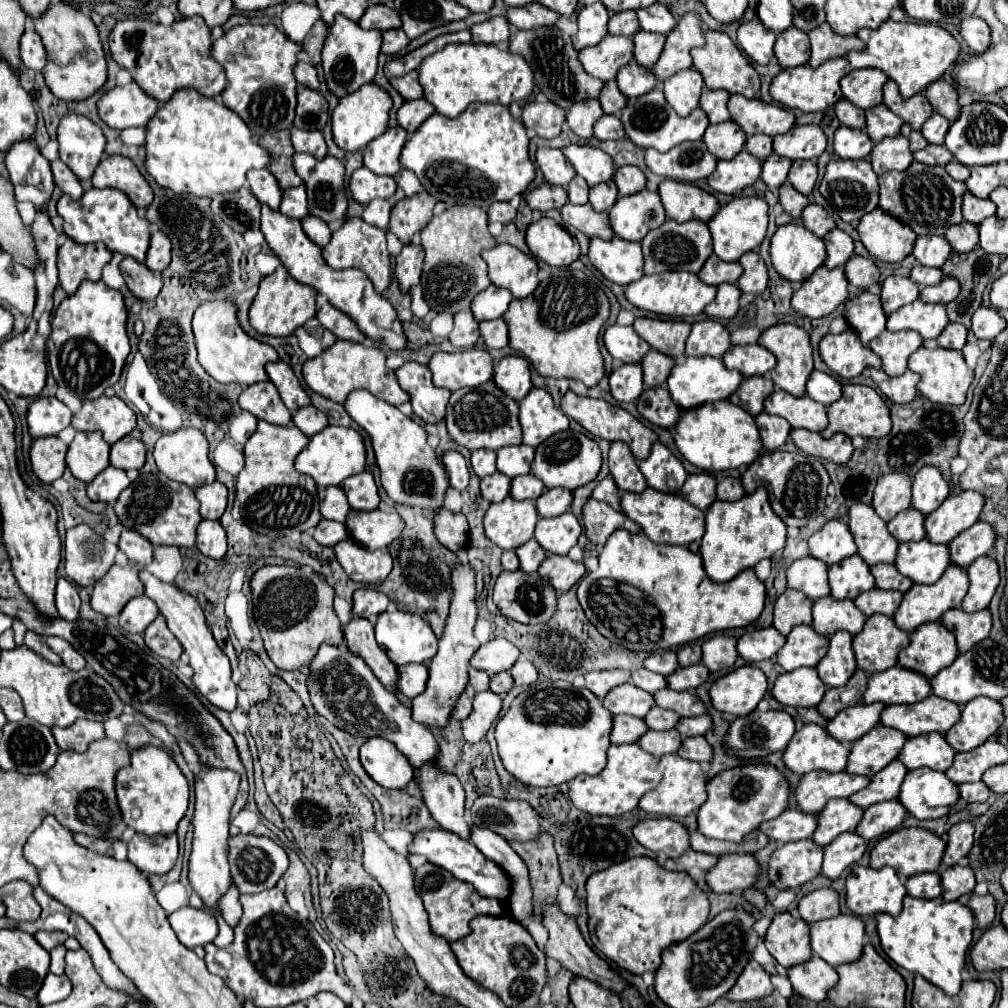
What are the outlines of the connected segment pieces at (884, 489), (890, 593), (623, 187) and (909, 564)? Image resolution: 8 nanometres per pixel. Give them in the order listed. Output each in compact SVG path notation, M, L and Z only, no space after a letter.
M892 472L882 476L874 490L872 508L884 522L890 522L898 512L910 508L910 488L912 480L906 474Z
M872 588L872 590L860 594L854 600L854 604L862 610L864 616L872 616L872 614L894 616L900 602L902 602L900 592L896 592L896 590L880 590L880 588Z
M620 166L614 172L612 180L616 182L620 196L628 196L628 194L634 194L634 192L640 192L646 186L646 176L636 166Z
M926 538L898 546L894 566L914 584L934 584L948 568L948 546L932 544Z

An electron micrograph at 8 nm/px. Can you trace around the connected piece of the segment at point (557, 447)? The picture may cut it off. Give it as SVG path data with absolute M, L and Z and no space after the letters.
M564 430L564 432L550 436L536 448L536 456L532 460L532 474L536 478L540 478L548 490L556 488L556 486L576 490L576 488L592 482L598 476L600 466L602 466L602 452L600 452L598 444L582 432Z

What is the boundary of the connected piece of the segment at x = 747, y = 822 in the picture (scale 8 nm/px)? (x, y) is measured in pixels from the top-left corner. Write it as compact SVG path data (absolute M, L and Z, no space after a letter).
M746 764L738 766L734 770L720 772L706 784L708 798L700 806L696 818L698 818L698 830L706 838L716 840L728 840L728 842L740 842L746 834L754 832L760 822L772 820L780 816L788 808L788 782L786 778L772 766L762 764Z

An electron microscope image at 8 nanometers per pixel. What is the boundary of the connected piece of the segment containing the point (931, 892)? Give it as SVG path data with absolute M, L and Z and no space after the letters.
M924 872L914 874L906 880L906 892L916 898L938 898L942 894L940 874L938 872Z

